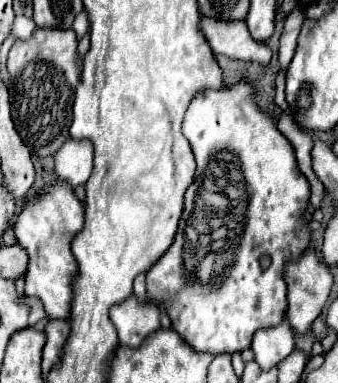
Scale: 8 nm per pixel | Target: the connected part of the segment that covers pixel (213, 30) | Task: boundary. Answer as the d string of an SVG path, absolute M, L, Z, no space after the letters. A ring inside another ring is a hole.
M200 18L200 32L208 40L214 54L222 54L232 60L256 60L260 64L268 64L272 52L264 46L264 42L252 40L246 24L234 20L212 20Z

